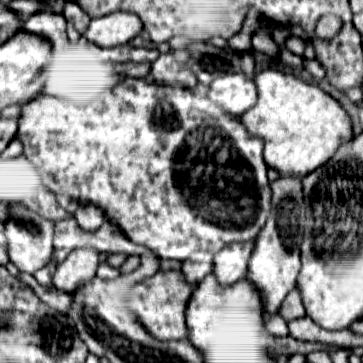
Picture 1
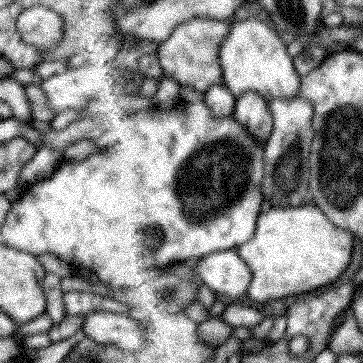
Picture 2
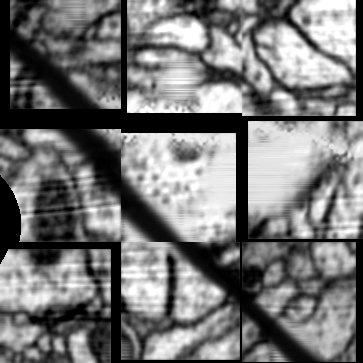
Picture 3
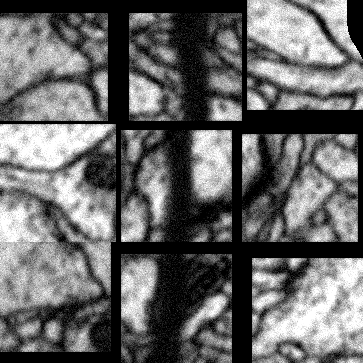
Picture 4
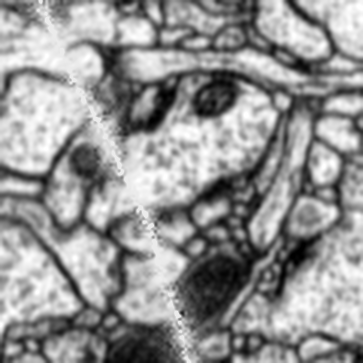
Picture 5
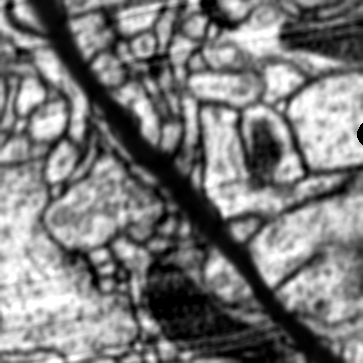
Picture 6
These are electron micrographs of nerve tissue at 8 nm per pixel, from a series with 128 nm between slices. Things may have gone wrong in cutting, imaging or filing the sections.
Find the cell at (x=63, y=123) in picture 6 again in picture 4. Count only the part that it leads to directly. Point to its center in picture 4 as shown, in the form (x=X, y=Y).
(x=342, y=164)

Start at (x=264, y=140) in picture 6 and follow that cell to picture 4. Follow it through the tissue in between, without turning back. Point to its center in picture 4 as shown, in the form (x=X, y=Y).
(x=87, y=192)

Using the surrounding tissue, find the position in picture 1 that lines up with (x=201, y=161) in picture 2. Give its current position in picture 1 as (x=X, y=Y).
(x=199, y=196)

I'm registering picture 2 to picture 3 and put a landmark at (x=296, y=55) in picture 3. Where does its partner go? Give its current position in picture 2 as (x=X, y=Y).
(x=22, y=293)

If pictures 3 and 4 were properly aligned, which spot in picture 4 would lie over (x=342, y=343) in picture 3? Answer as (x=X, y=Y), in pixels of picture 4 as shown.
(x=345, y=333)

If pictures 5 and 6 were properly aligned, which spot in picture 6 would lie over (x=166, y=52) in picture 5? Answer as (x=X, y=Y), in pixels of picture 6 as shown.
(x=180, y=73)

